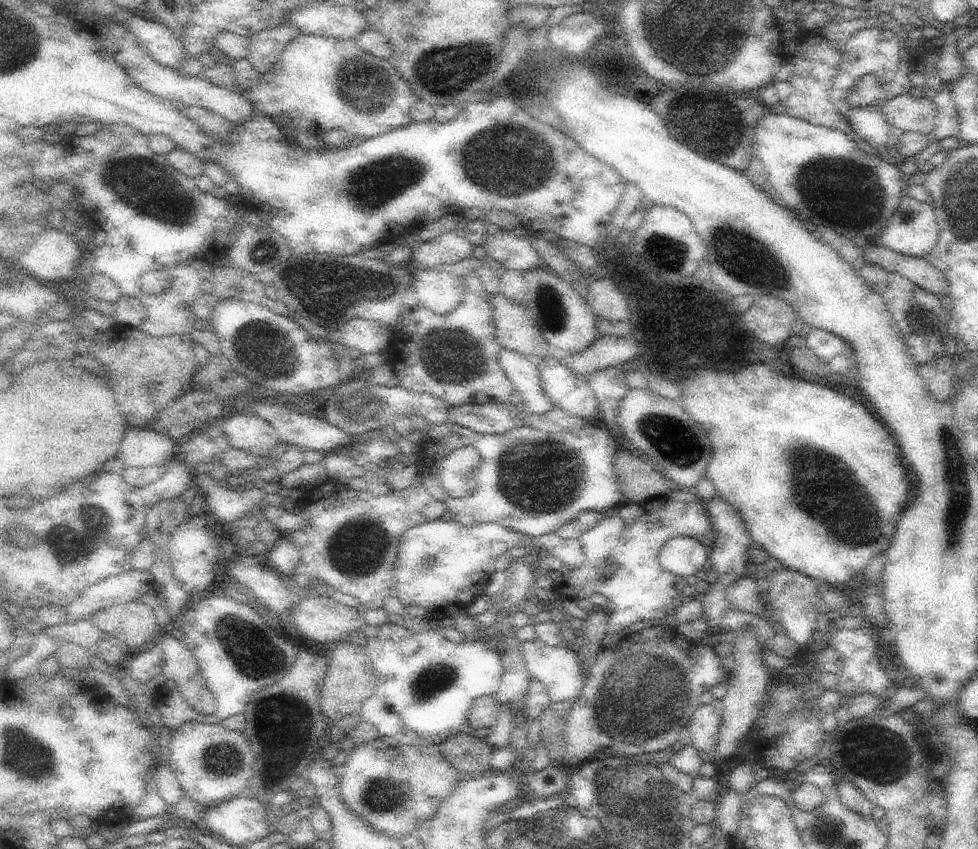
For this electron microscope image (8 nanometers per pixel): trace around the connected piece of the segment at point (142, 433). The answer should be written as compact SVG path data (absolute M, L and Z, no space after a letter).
M128 427L118 458L127 467L163 466L177 453L178 443L152 428Z

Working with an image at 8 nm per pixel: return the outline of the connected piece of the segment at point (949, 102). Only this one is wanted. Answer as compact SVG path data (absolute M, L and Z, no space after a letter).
M944 83L933 98L937 106L937 127L934 129L931 138L939 144L949 136L957 137L959 120L951 87L952 84Z

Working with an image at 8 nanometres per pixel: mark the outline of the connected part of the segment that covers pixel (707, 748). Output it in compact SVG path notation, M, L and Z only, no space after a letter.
M714 699L706 705L700 705L694 712L689 724L690 744L696 750L714 754L719 739L719 730L723 719L723 702Z

